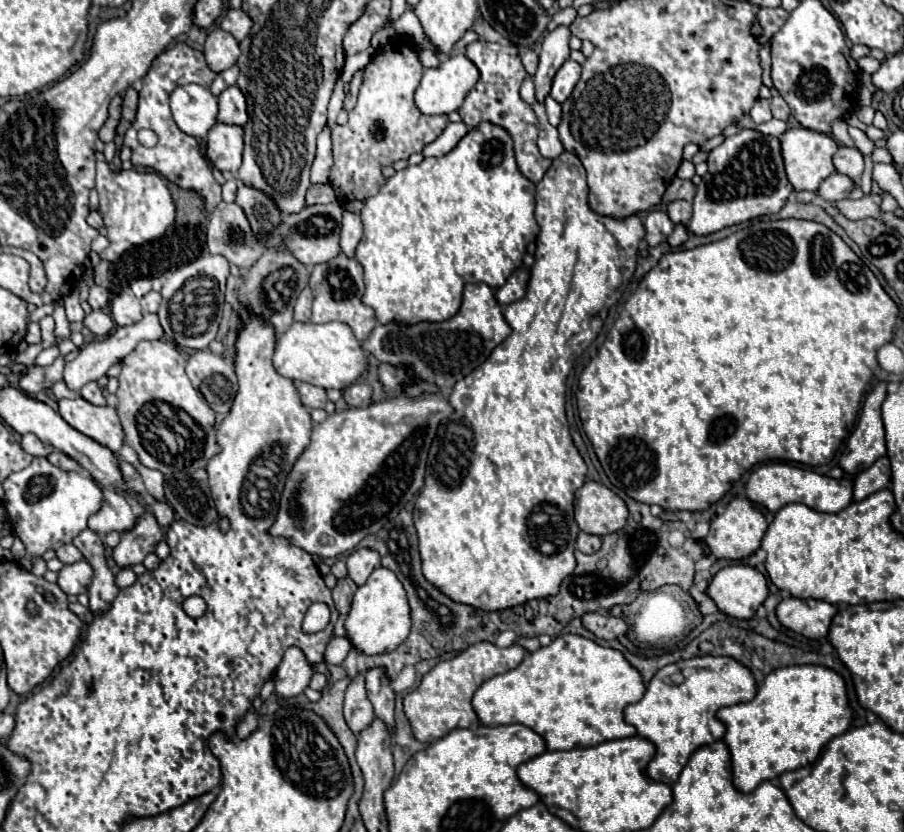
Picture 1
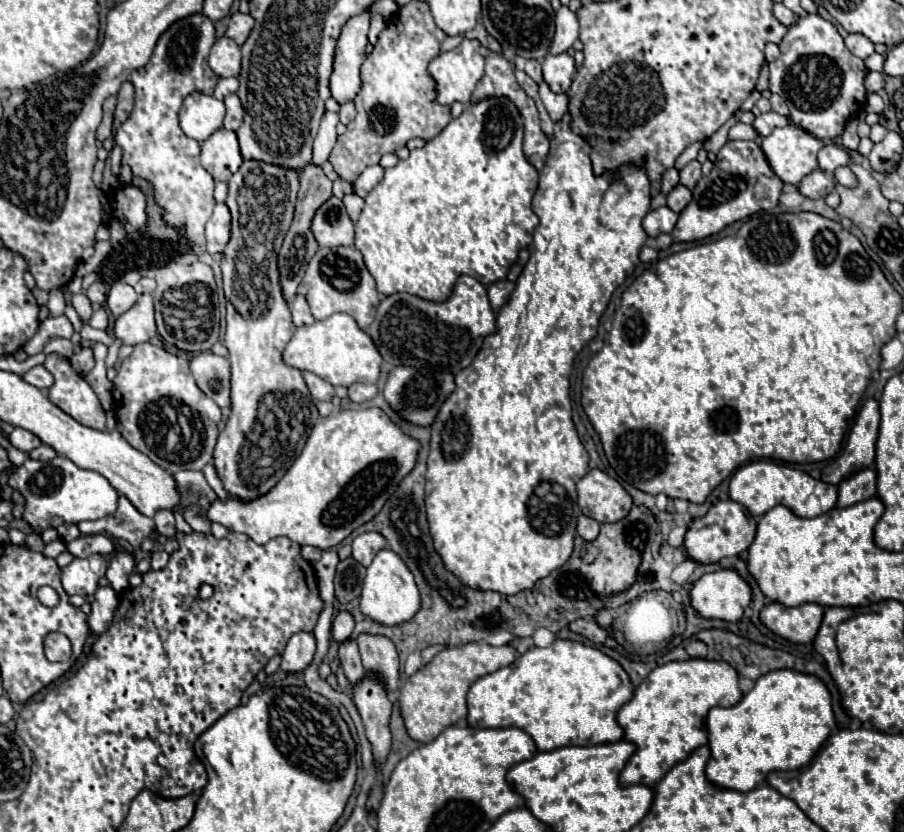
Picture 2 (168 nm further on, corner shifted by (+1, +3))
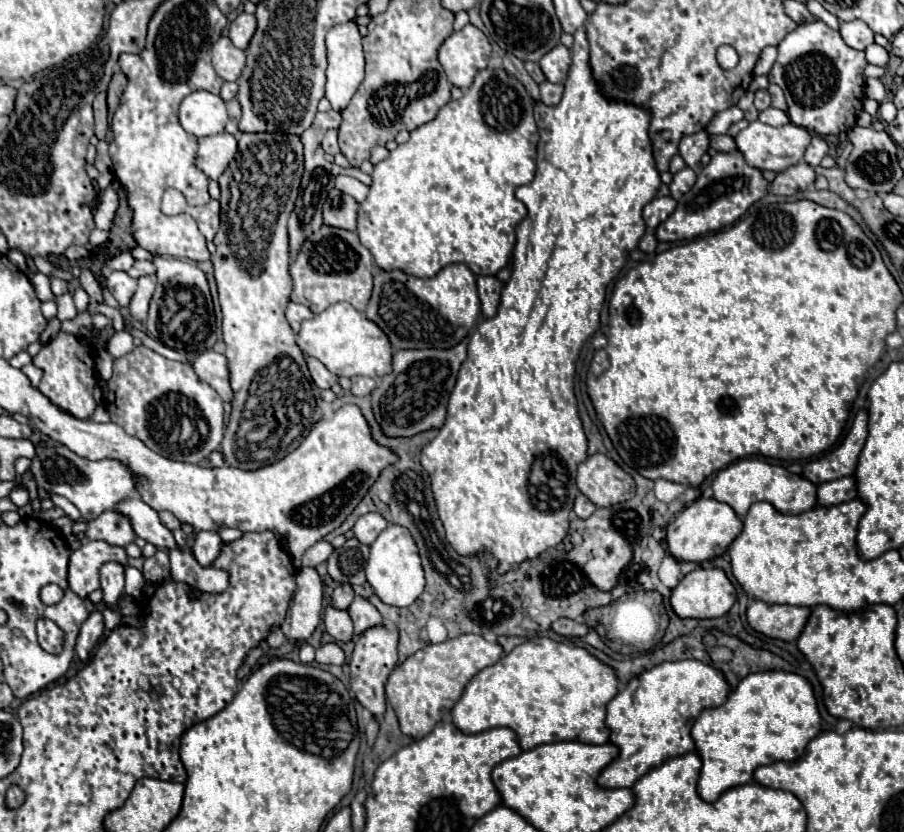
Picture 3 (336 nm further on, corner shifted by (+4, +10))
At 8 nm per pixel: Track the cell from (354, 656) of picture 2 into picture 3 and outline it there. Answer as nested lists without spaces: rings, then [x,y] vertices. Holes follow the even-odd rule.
[[[327,605],[323,621],[325,621],[327,633],[337,643],[349,643],[353,639],[353,623],[347,611],[335,611],[331,605]]]

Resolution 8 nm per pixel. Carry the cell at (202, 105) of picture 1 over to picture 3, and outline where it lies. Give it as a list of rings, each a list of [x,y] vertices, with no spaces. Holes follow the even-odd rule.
[[[195,91],[187,95],[179,107],[181,127],[195,137],[223,133],[227,119],[225,101],[209,91]]]

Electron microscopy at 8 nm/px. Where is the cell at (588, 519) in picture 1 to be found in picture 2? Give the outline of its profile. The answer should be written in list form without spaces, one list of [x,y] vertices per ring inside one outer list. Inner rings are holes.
[[[598,468],[590,470],[576,486],[582,514],[598,520],[600,524],[618,522],[632,508],[630,494],[622,488],[622,484]]]

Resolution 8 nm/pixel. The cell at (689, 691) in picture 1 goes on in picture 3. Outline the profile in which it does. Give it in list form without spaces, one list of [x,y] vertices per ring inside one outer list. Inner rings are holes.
[[[697,659],[665,661],[633,677],[607,705],[605,723],[611,731],[609,741],[619,747],[619,755],[601,773],[599,785],[607,789],[633,787],[645,773],[657,769],[667,759],[693,751],[693,721],[703,709],[723,705],[729,691],[725,675]]]

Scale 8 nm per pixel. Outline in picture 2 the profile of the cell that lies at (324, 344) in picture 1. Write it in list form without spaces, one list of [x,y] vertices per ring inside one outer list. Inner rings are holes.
[[[332,314],[324,322],[296,328],[284,350],[284,362],[298,370],[308,370],[332,386],[350,386],[354,382],[376,382],[380,376],[382,356],[372,338],[348,314]]]

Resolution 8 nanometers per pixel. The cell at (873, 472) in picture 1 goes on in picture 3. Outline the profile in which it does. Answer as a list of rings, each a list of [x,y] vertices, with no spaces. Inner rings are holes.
[[[843,477],[831,483],[821,483],[817,491],[817,499],[819,499],[819,505],[825,505],[825,507],[857,499],[855,477]]]

